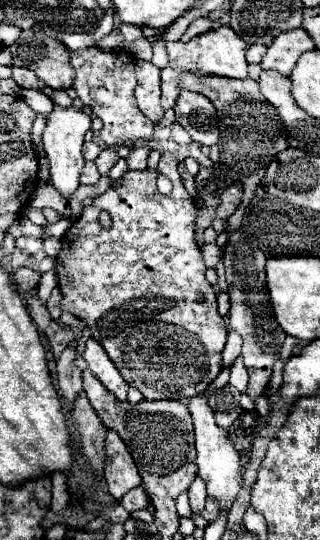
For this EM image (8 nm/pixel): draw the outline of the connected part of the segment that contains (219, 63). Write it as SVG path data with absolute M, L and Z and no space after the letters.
M219 26L215 30L209 30L205 34L199 34L191 38L189 42L177 40L177 42L167 42L167 56L169 64L161 70L161 104L163 108L173 108L173 102L179 94L179 80L177 80L177 70L189 70L195 74L217 74L217 76L227 76L227 78L247 78L247 52L249 44L241 40L241 36L235 34L233 28L229 26Z

